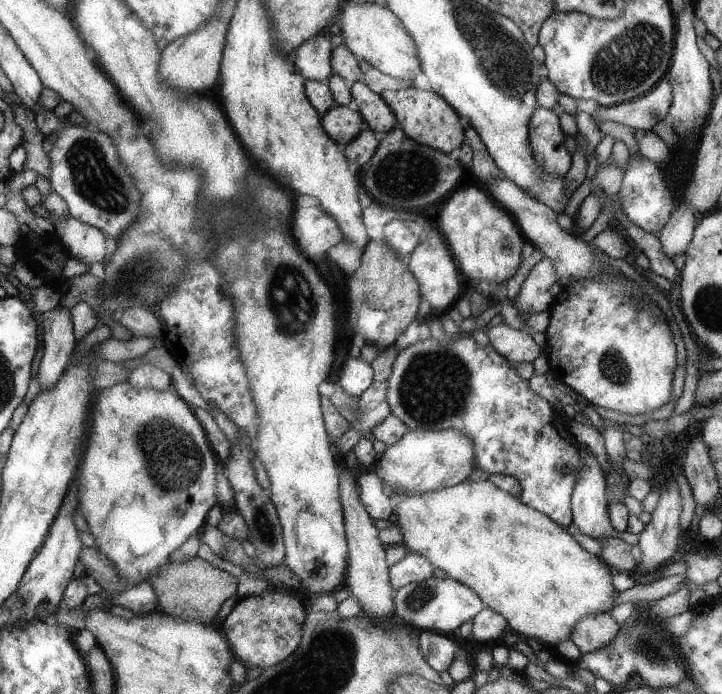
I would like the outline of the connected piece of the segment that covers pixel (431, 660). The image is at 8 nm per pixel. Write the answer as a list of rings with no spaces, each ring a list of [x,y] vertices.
[[[432,631],[417,633],[420,652],[436,672],[448,670],[454,660],[459,639],[452,635],[443,635]]]

